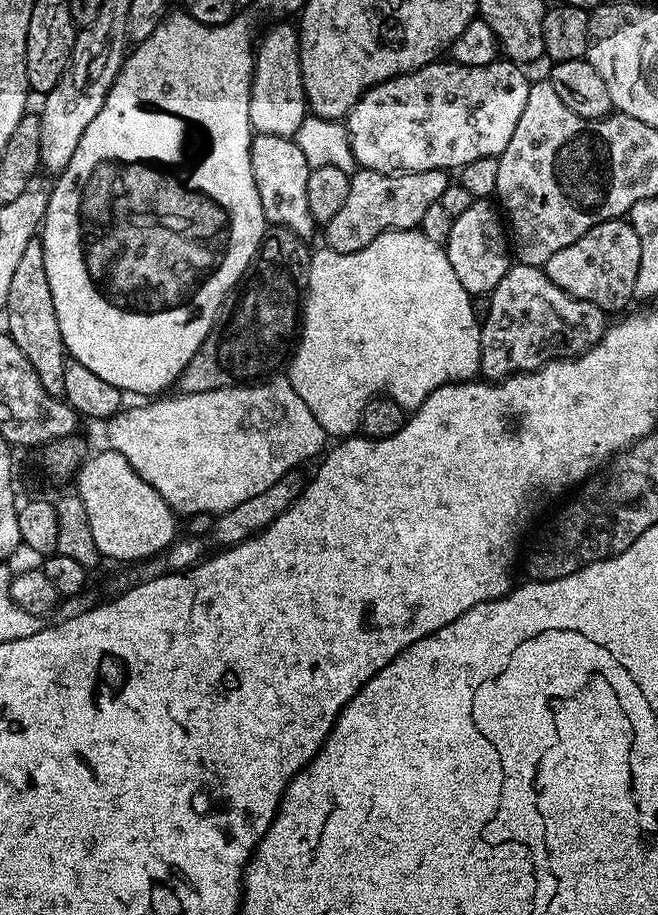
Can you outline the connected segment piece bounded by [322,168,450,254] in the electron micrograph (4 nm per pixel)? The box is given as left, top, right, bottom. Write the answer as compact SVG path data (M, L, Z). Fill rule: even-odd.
M360 168L352 172L351 177L346 203L322 228L323 243L338 254L354 254L354 250L370 246L370 242L374 242L374 238L383 232L415 229L422 222L422 214L426 214L426 209L440 203L442 190L446 190L450 183L449 173L445 170L379 172Z

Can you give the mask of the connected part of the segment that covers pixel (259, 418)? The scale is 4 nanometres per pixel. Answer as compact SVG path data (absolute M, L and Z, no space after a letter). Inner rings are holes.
M280 378L277 384L272 383L257 382L254 384L242 384L235 388L206 390L206 394L176 394L173 400L160 398L155 402L145 403L148 404L145 408L132 408L129 412L121 410L107 421L106 427L108 427L109 440L107 443L112 450L118 451L119 454L126 458L126 461L130 462L141 478L158 490L158 494L166 500L176 514L185 512L188 518L193 518L203 512L221 514L230 511L232 507L239 506L248 498L253 498L256 494L261 494L262 491L269 489L283 475L298 469L297 467L303 460L308 460L311 456L316 455L316 457L319 457L325 451L324 440L326 441L326 433L322 430L322 426L318 426L318 418L314 418L314 414L310 414L310 406L306 406L306 402L302 402L302 398L298 398L298 394L292 389L292 385L288 383L287 379Z

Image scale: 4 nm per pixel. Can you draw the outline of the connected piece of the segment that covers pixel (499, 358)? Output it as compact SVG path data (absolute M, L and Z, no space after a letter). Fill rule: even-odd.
M513 263L508 273L490 293L490 314L480 329L480 371L489 381L499 382L518 372L533 372L552 360L575 358L588 348L595 348L606 331L606 313L589 300L579 300L554 286L543 267Z

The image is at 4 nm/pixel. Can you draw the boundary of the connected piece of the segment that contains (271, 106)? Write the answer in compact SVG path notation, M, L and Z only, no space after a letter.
M276 22L272 29L265 34L264 37L259 37L258 43L255 45L254 51L256 53L256 61L254 62L254 70L252 71L252 93L250 94L250 122L252 123L253 133L259 134L265 132L266 134L274 134L275 136L287 136L289 138L295 137L299 127L306 117L306 101L304 99L304 83L302 82L302 70L300 69L300 33L295 27L292 28L288 22Z

